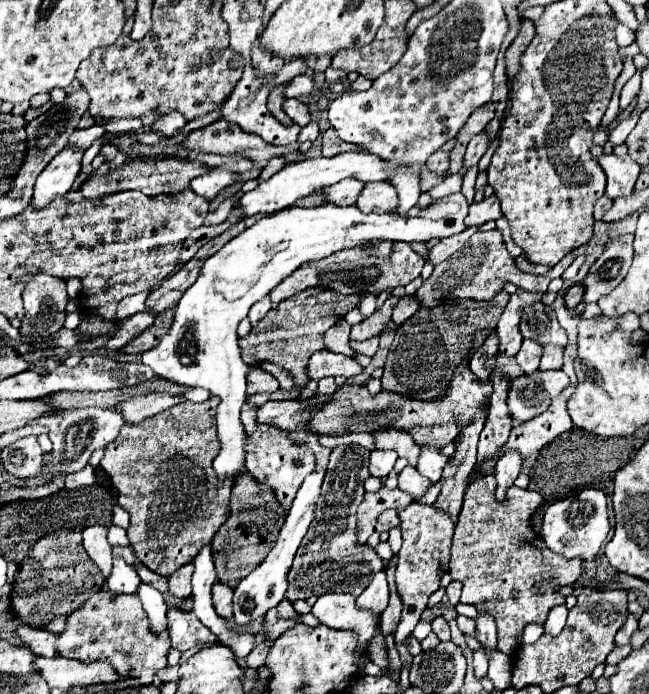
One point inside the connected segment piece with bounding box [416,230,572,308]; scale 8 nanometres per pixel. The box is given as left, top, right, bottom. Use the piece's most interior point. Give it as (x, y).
(478, 270)

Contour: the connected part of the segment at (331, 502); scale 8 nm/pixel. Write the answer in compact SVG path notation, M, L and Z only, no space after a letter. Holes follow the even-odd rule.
M358 444L338 446L332 450L326 480L322 482L322 492L314 510L314 520L302 538L294 564L288 572L290 586L286 590L286 598L290 602L326 592L350 592L352 596L358 596L370 584L372 576L384 568L384 560L370 546L358 544L356 512L364 500L364 480L370 476L366 464L368 454L370 452ZM330 522L336 522L336 526L330 528ZM330 584L334 584L334 588L330 588Z

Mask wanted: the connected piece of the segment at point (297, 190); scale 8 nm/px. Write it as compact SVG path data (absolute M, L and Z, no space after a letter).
M346 152L346 154L338 154L334 158L326 158L322 154L310 154L300 162L286 164L270 180L260 182L258 188L242 194L238 200L236 212L240 214L240 220L256 216L256 214L274 214L274 212L280 212L284 208L294 206L298 200L310 196L310 192L324 188L328 184L336 184L344 178L356 178L362 182L372 182L372 180L386 180L386 178L390 178L390 174L392 174L392 166L384 164L378 156L374 156L370 152Z

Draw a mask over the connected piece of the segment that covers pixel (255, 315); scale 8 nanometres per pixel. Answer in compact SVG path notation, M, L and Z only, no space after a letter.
M266 296L266 298L262 298L260 302L256 302L252 308L250 308L250 312L248 312L248 320L250 320L250 324L254 326L254 324L258 324L264 316L266 316L266 312L270 310L272 306L270 306L270 298Z

